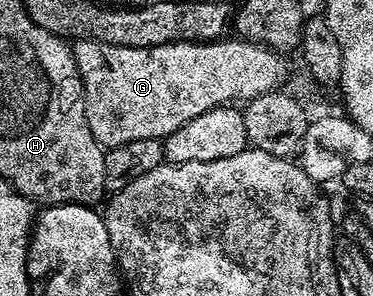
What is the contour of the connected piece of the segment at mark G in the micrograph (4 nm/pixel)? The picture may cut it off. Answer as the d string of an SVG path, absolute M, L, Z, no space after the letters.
M226 36L215 42L168 42L167 44L148 46L147 48L127 48L119 44L107 44L106 42L96 42L95 40L83 38L74 41L71 49L77 70L81 73L81 80L91 91L91 104L85 107L87 124L91 128L95 140L105 148L129 144L135 140L151 140L152 138L164 140L169 134L181 128L183 124L187 124L189 120L194 120L195 116L200 116L209 109L215 109L217 106L228 107L230 104L244 104L252 100L252 98L258 98L267 92L278 89L282 85L281 81L289 74L284 60L281 59L284 57L278 51L270 50L267 46L259 46L256 42L246 42L240 36L234 36L234 38Z

